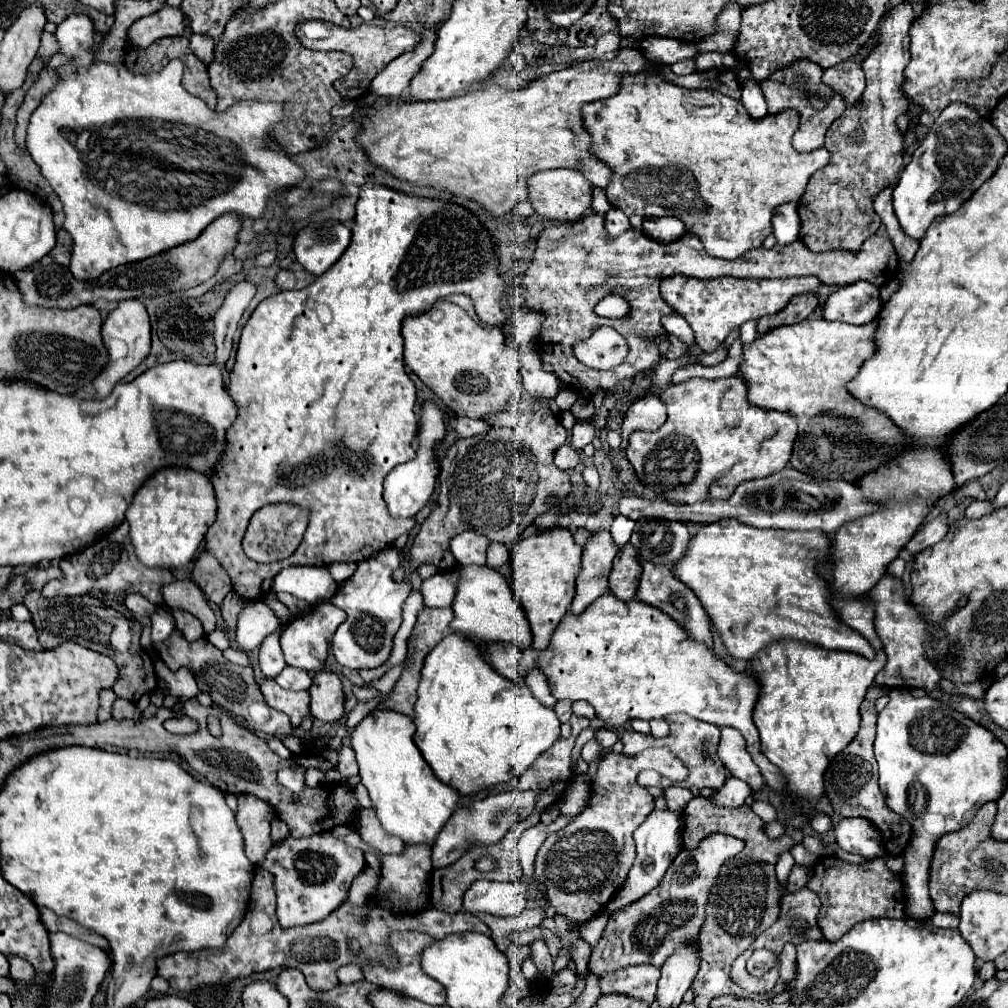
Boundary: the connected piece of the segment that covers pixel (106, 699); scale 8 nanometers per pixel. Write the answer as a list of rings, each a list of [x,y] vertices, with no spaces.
[[[103,689],[103,691],[99,693],[99,715],[97,715],[99,721],[111,719],[111,705],[113,705],[115,699],[117,699],[117,697],[115,697],[115,693],[113,693],[111,689]]]

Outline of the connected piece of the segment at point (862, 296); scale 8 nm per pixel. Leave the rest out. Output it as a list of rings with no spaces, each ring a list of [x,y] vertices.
[[[857,281],[833,291],[823,305],[825,321],[843,321],[849,325],[867,325],[881,311],[881,297],[875,285]]]

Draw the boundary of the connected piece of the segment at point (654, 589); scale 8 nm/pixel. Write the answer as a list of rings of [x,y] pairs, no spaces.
[[[643,563],[643,575],[641,575],[641,583],[637,589],[637,599],[641,599],[643,603],[661,609],[665,615],[673,617],[689,635],[689,639],[707,645],[709,649],[713,647],[713,633],[707,621],[707,613],[703,609],[703,605],[697,601],[695,593],[691,593],[691,589],[687,589],[685,585],[681,585],[669,567],[665,565],[653,565],[653,563]]]

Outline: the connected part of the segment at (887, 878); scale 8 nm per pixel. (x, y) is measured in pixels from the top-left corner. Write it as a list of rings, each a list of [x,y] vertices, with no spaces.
[[[823,857],[815,865],[815,873],[807,883],[807,887],[815,891],[821,899],[817,925],[825,941],[841,939],[853,925],[865,919],[877,919],[877,917],[901,919],[905,915],[905,895],[903,895],[901,877],[889,871],[883,859],[873,859],[861,865],[853,865],[839,861],[835,857]]]

